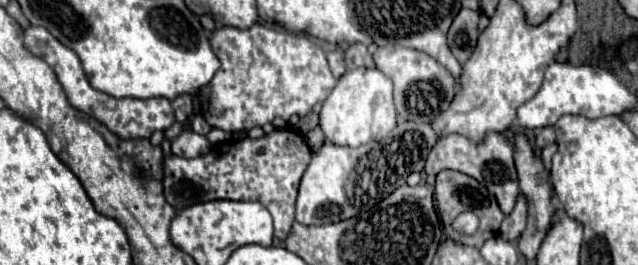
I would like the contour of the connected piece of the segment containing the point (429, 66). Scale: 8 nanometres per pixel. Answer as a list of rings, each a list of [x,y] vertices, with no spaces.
[[[381,46],[377,48],[377,52],[373,54],[373,60],[375,60],[375,66],[387,74],[393,84],[395,84],[395,90],[393,90],[393,98],[395,98],[395,108],[397,108],[397,114],[401,118],[409,118],[409,110],[405,106],[405,96],[407,96],[407,90],[413,82],[419,82],[419,80],[437,80],[443,88],[443,94],[445,94],[445,104],[451,102],[453,94],[455,94],[455,80],[451,78],[451,74],[435,60],[431,58],[429,54],[423,54],[421,50],[411,50],[411,48],[405,48],[405,46]]]

